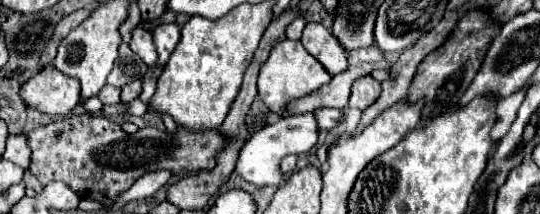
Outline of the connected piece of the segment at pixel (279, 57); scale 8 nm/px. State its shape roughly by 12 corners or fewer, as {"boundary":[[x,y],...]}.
{"boundary":[[282,40],[260,66],[258,96],[280,114],[330,82],[302,42]]}

